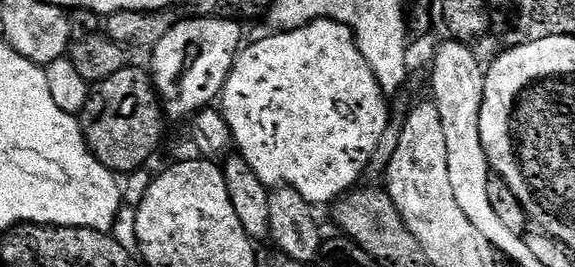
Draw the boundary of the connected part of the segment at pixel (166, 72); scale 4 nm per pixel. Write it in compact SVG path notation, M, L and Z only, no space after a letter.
M189 17L179 20L176 28L152 47L154 87L158 89L164 113L170 120L190 120L199 110L207 109L213 103L210 101L221 95L244 46L244 30L238 27L241 25L235 19Z

